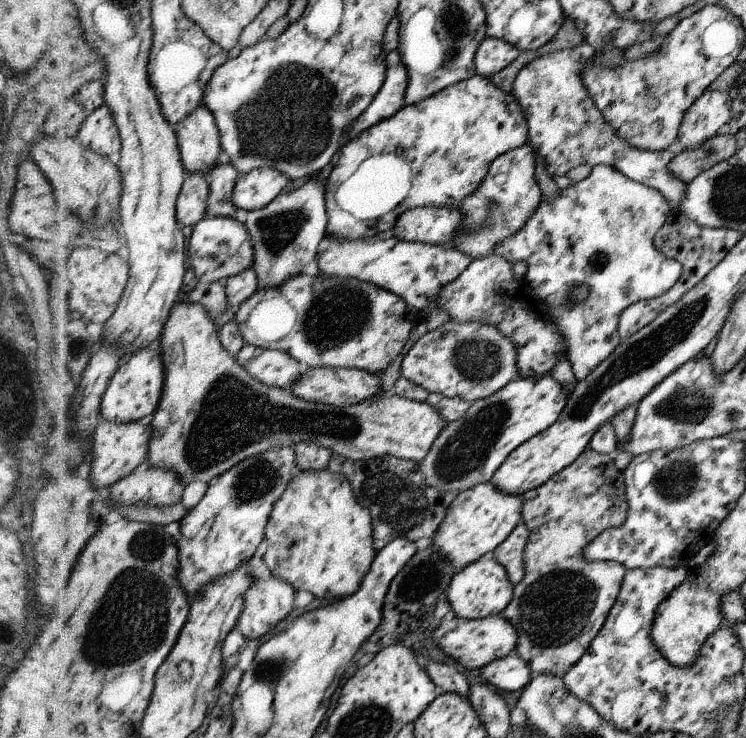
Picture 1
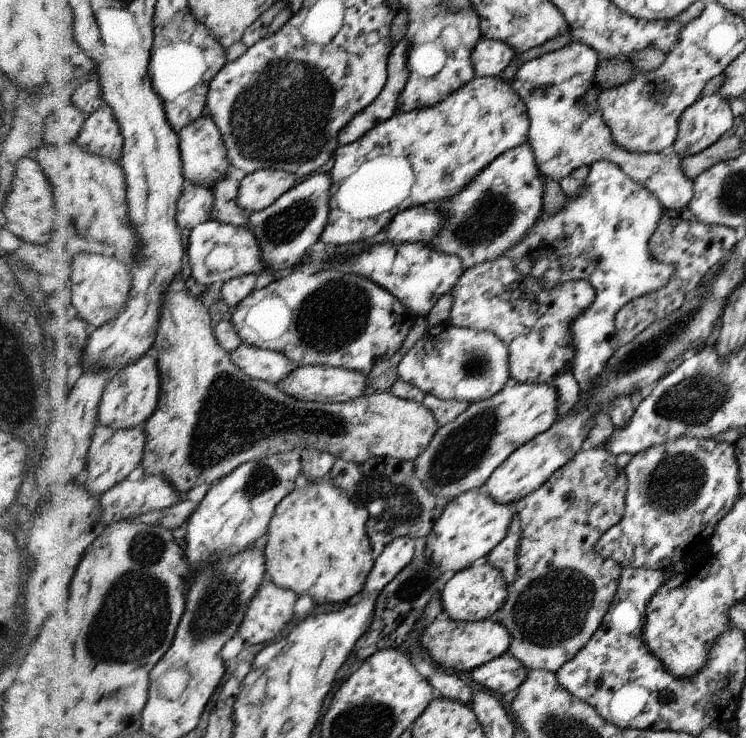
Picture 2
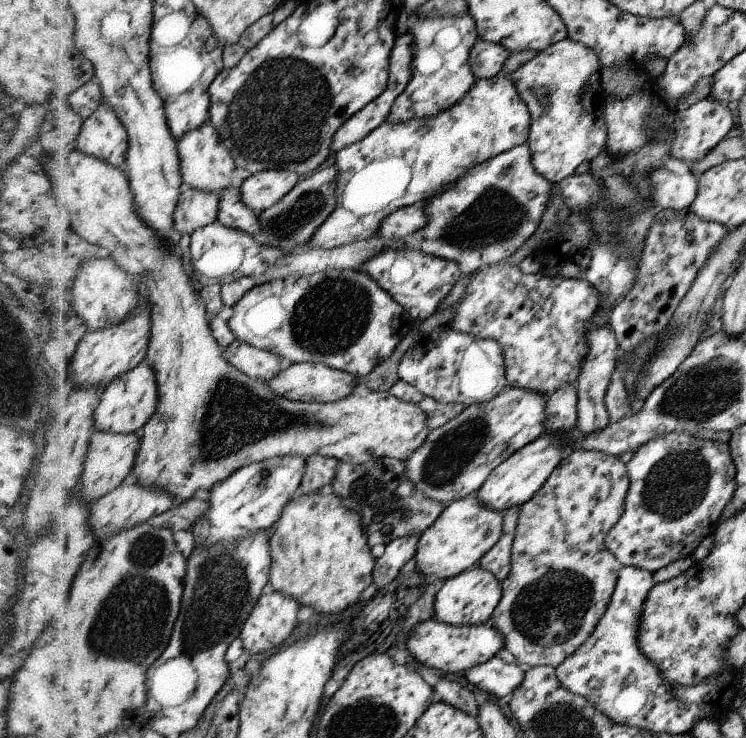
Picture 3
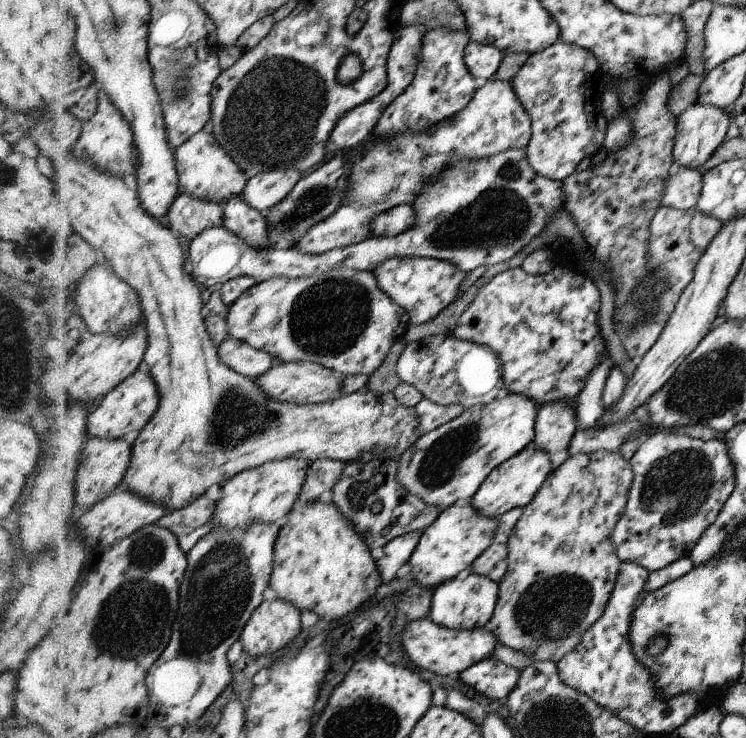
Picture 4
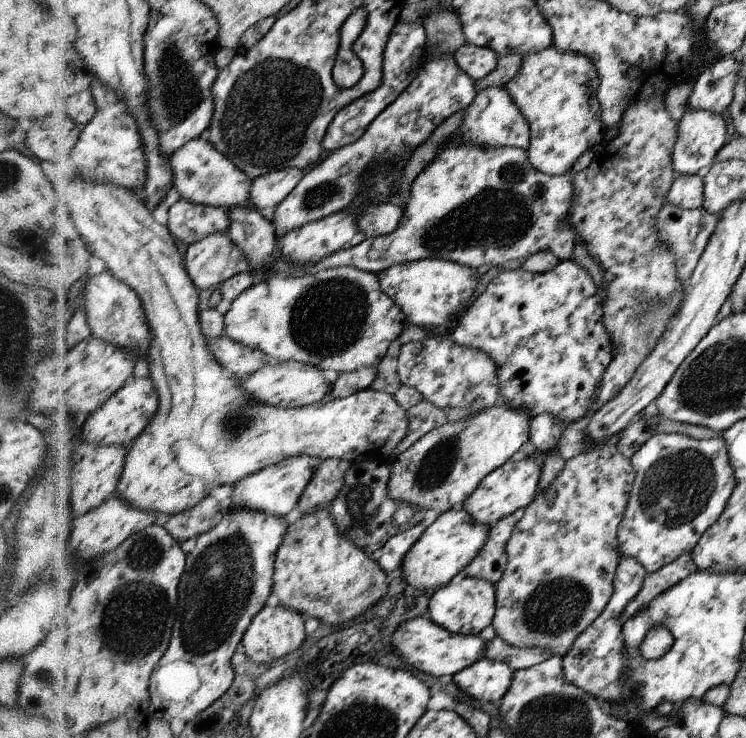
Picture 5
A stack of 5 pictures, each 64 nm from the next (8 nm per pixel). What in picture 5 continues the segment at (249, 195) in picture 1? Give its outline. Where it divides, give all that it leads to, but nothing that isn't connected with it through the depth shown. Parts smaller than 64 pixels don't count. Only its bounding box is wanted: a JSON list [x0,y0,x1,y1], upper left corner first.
[253,167,304,211]

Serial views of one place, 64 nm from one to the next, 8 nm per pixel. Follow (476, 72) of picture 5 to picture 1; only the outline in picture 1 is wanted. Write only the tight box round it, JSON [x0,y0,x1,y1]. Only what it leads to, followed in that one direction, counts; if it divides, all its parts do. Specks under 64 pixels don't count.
[475,36,520,77]

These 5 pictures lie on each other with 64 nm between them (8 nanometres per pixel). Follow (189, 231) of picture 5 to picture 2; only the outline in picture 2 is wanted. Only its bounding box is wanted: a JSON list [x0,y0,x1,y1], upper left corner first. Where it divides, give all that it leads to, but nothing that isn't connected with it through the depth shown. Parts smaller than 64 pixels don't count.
[179,182,217,230]

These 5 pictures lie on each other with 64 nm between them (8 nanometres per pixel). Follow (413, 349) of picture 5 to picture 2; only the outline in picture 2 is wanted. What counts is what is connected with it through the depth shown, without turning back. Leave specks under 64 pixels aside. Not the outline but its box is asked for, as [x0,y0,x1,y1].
[397,322,510,403]

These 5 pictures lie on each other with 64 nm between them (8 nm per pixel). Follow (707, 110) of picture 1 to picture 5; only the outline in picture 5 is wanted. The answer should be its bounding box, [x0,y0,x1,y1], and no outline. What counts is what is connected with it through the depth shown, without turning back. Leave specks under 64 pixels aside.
[674,110,726,175]

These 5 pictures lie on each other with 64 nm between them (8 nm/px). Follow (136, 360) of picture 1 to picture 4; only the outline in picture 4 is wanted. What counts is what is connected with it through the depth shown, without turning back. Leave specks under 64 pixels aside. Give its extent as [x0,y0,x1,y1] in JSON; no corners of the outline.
[88,366,160,440]

